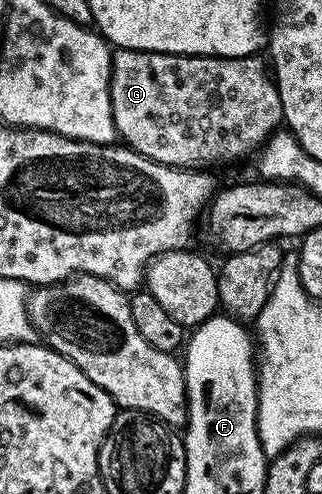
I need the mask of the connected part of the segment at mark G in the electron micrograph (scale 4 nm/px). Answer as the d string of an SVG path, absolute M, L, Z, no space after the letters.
M115 47L112 52L110 69L110 109L114 119L114 131L124 139L125 147L132 148L140 155L154 160L157 164L166 164L170 168L189 168L191 170L210 166L213 160L234 160L237 156L253 157L267 140L279 131L283 123L282 103L278 85L274 83L271 69L261 55L253 56L178 56L175 52L145 52L135 48Z

